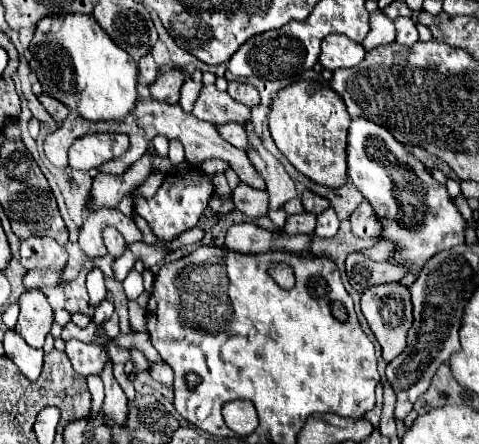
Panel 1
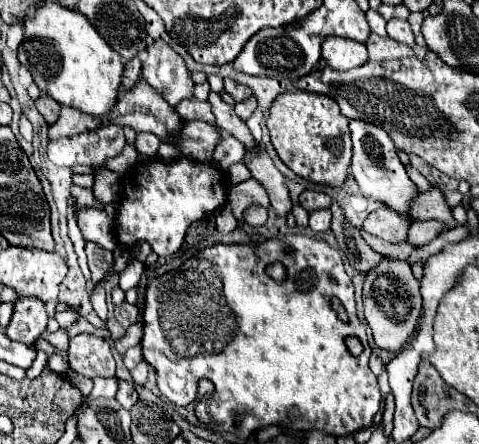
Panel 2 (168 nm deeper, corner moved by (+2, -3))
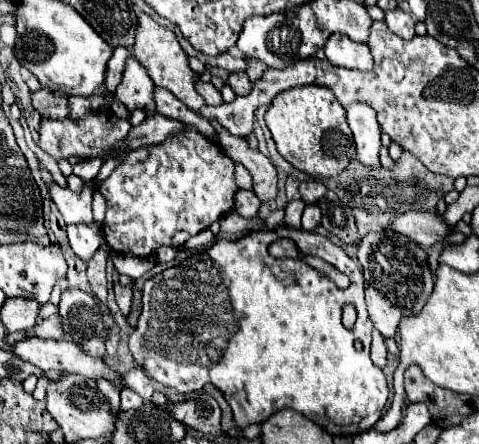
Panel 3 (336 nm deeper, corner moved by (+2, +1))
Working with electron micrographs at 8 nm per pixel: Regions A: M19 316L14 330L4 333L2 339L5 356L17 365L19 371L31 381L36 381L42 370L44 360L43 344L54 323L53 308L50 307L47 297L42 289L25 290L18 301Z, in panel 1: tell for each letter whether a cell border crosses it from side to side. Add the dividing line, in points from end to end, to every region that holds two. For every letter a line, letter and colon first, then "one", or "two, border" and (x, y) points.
A: two, border (14, 329), (30, 346), (42, 348)

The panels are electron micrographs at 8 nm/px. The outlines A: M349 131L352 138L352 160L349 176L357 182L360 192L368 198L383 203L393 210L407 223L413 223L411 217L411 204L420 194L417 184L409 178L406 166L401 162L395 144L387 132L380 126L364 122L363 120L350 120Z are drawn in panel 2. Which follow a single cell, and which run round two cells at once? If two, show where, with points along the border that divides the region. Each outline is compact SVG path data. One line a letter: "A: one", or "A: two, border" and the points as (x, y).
A: one

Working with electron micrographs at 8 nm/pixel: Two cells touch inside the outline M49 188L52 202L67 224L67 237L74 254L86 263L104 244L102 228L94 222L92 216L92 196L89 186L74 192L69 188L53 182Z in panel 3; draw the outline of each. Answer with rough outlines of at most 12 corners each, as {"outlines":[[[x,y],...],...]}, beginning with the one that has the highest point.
{"outlines":[[[53,182],[52,202],[65,224],[92,224],[89,186],[74,192]],[[96,222],[67,225],[74,254],[86,263],[104,244]]]}

